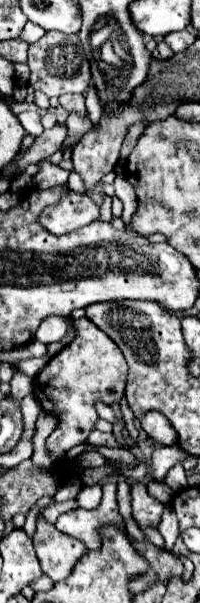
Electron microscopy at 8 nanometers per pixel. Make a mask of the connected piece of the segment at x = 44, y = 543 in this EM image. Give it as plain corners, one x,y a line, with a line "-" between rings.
37,521
33,545
43,573
53,581
63,581
73,565
87,553
87,547
81,541
61,533
55,525
45,521

